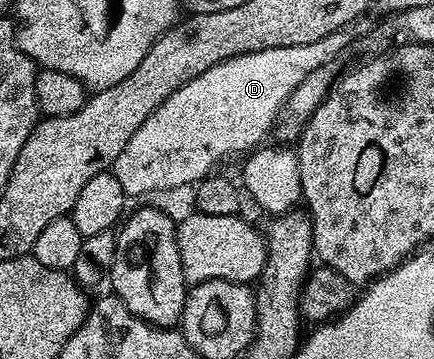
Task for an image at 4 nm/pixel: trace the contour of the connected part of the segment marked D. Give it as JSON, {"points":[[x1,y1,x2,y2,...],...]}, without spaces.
{"points":[[361,24,347,25,338,29,332,35,320,39,316,43,304,43,296,47,268,47,264,51,252,51,244,55,236,55,216,63,216,67,208,67,196,79,184,83,128,139,124,151,114,160,112,171,116,179,120,179,120,187,124,187,127,198,142,197,145,193,162,193,165,189,182,189,185,185,197,186,199,181,211,176,221,161,234,157,237,153,245,154,263,144,262,141,270,133,270,128,283,116,284,110,290,103,292,91,312,75,321,65,329,65,337,53,342,53,346,45,350,45,363,36]]}

